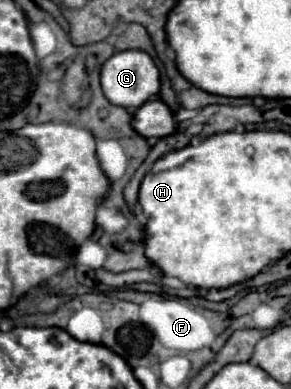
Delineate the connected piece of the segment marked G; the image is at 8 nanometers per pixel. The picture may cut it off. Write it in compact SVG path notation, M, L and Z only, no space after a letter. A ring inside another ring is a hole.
M119 51L101 65L101 89L109 103L137 109L159 93L159 71L145 51Z

